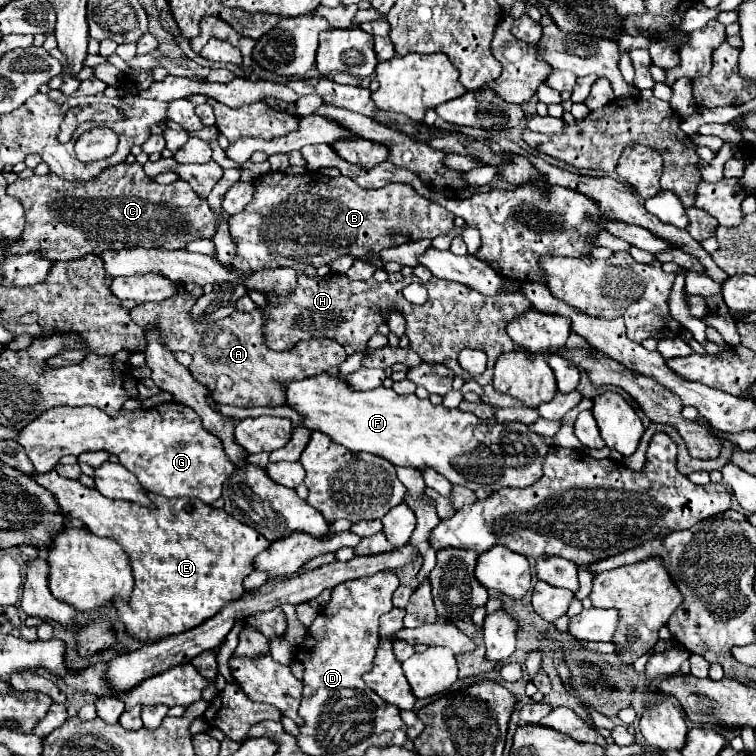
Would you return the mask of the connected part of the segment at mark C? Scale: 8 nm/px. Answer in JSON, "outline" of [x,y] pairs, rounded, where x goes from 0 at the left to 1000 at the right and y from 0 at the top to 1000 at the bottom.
{"outline":[[[173,217],[173,225],[163,225],[163,233],[157,228],[155,241],[160,241],[160,246],[144,246],[136,235],[118,246],[102,246],[102,243],[86,243],[86,238],[75,235],[67,228],[62,233],[41,233],[36,238],[17,241],[9,249],[9,254],[12,259],[20,259],[30,270],[36,296],[28,310],[28,320],[22,320],[22,325],[17,325],[12,336],[60,333],[62,341],[78,347],[78,344],[104,344],[115,336],[134,339],[142,331],[163,331],[173,325],[234,331],[234,328],[245,328],[255,317],[263,315],[279,317],[284,312],[290,286],[279,278],[274,262],[266,262],[255,254],[250,241],[234,238],[234,243],[213,246],[192,233],[187,217]]]}

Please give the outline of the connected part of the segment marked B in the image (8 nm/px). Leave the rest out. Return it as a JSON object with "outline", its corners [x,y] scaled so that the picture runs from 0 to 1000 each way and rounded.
{"outline":[[[353,228],[337,235],[337,246],[340,257],[335,267],[319,283],[303,288],[303,307],[313,323],[308,352],[316,357],[345,357],[345,352],[388,352],[393,360],[401,360],[406,352],[422,354],[456,336],[464,336],[470,344],[478,341],[499,357],[509,357],[509,347],[501,341],[504,331],[552,320],[557,315],[570,317],[581,310],[594,310],[602,302],[599,283],[594,283],[594,278],[557,259],[544,243],[536,241],[520,241],[499,251],[485,251],[472,246],[459,233],[435,235],[425,228],[380,233],[374,228]]]}

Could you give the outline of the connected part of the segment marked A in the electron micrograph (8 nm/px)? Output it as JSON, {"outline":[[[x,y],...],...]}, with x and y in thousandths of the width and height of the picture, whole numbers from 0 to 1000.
{"outline":[[[239,378],[234,394],[218,399],[184,402],[173,410],[176,423],[184,431],[208,429],[216,452],[224,463],[245,463],[255,471],[250,484],[253,497],[276,516],[276,524],[292,534],[308,534],[319,540],[335,537],[374,537],[380,534],[377,516],[388,503],[403,503],[419,495],[433,492],[440,500],[448,500],[448,484],[456,479],[459,468],[454,458],[435,447],[419,447],[396,452],[382,466],[364,466],[351,455],[351,429],[356,418],[340,407],[329,415],[308,413],[303,421],[295,421],[282,429],[261,429],[250,421],[250,407],[269,390],[265,378]]]}

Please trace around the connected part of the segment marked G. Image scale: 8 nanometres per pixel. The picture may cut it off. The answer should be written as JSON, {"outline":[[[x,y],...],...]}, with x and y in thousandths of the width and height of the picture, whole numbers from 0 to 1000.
{"outline":[[[224,532],[197,542],[179,542],[179,545],[160,542],[152,553],[142,550],[136,542],[128,542],[123,537],[104,537],[104,540],[75,537],[60,542],[52,553],[38,558],[22,577],[22,585],[33,593],[49,624],[67,622],[86,601],[104,603],[107,598],[142,595],[144,601],[155,601],[157,611],[168,622],[173,622],[184,632],[187,643],[192,643],[197,651],[213,653],[218,659],[242,659],[242,656],[263,659],[271,667],[282,667],[292,656],[298,632],[311,622],[311,614],[298,603],[292,582],[269,566],[266,556],[250,537],[242,537],[237,532]]]}

